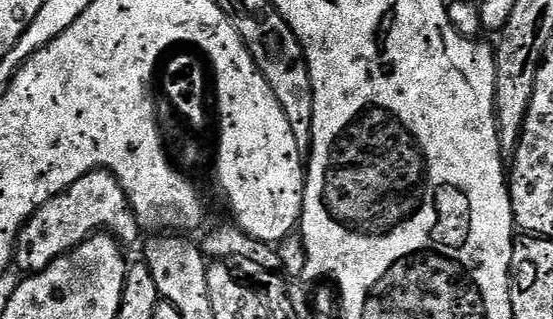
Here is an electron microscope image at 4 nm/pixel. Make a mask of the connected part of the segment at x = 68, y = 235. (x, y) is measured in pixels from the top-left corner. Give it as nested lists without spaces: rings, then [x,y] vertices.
[[[89,171],[66,191],[61,191],[22,226],[18,234],[16,267],[22,273],[48,269],[60,256],[79,247],[89,235],[109,233],[123,245],[134,243],[140,234],[138,218],[126,196],[122,183],[111,171]]]

